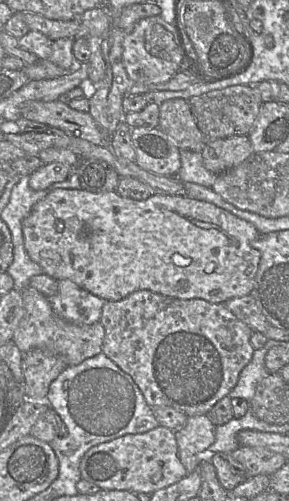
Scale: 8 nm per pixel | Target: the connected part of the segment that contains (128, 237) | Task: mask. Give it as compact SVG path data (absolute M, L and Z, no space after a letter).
M54 189L45 198L37 202L29 215L22 221L25 250L32 261L37 263L44 274L59 281L69 279L90 293L106 301L119 301L133 292L150 290L164 296L178 299L203 299L211 303L226 301L248 295L254 288L261 253L252 246L260 233L256 227L232 213L212 203L195 200L185 195L153 194L146 200L134 200L120 196L116 191L93 193L83 189Z

